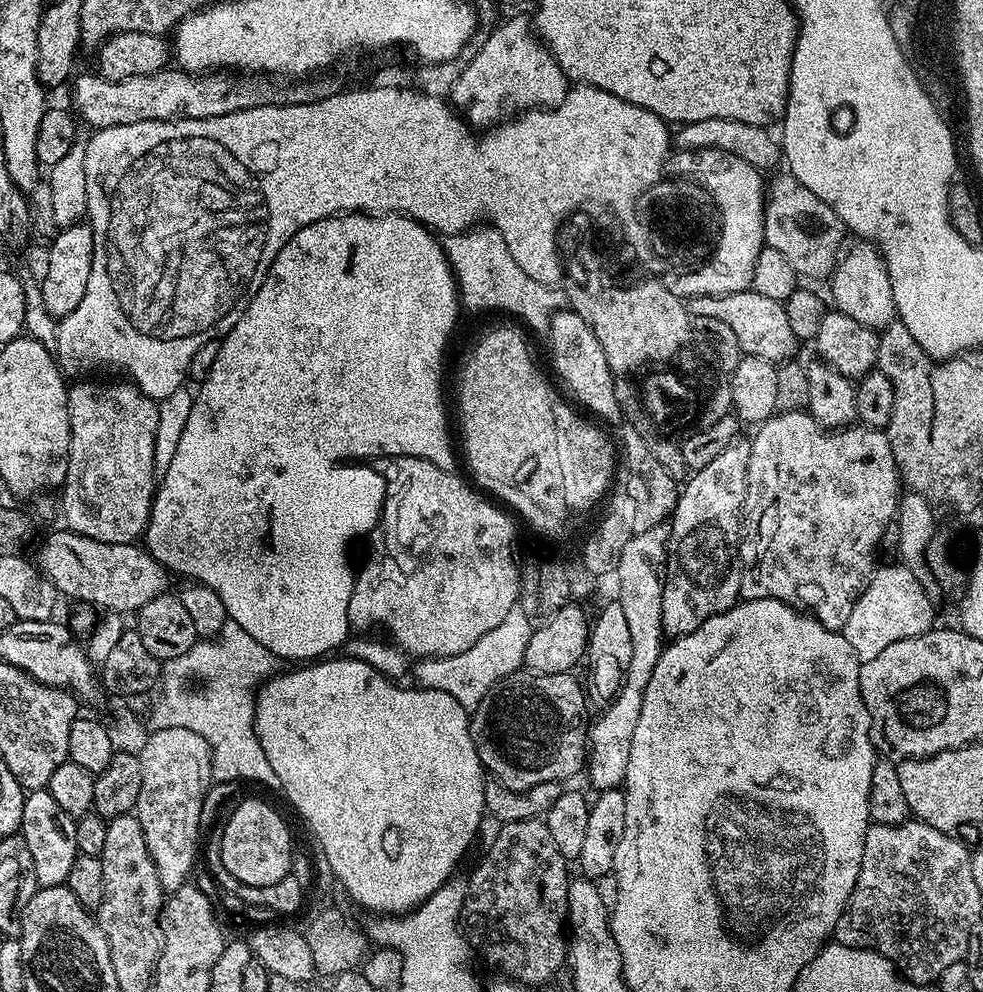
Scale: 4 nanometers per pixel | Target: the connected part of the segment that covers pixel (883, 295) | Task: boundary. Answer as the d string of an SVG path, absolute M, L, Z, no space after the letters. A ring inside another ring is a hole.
M856 242L847 252L848 249L839 257L836 270L830 277L835 311L862 322L862 326L882 330L897 319L894 290L890 286L890 274L884 265L884 258L871 242Z

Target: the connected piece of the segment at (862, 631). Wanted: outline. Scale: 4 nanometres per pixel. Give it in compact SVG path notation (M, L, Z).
M899 562L884 564L873 571L867 586L862 590L850 618L846 618L843 634L846 642L854 649L854 654L861 662L874 658L891 646L893 642L902 642L902 638L914 638L933 627L934 607L926 598L926 593L910 574L910 570Z

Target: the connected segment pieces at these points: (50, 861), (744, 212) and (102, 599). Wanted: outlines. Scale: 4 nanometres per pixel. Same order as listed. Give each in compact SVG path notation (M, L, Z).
M32 790L25 795L18 832L23 836L30 855L34 858L34 874L39 887L67 885L70 866L74 866L74 858L78 854L75 844L76 823L74 817L66 814L62 806L58 806L54 794L47 790Z
M681 148L669 155L666 165L672 174L683 174L687 179L697 183L709 196L718 209L720 217L720 235L711 256L703 261L695 270L684 270L681 276L663 277L662 282L670 294L681 298L693 296L721 296L746 292L752 287L754 266L758 262L758 254L765 248L764 242L764 201L766 199L766 180L763 180L761 169L755 168L750 162L738 158L738 154L730 154L717 148Z
M52 532L40 544L34 563L46 579L52 581L61 597L70 596L74 602L87 602L108 614L139 612L150 598L169 591L170 573L163 564L139 543L111 544L86 538L77 532Z

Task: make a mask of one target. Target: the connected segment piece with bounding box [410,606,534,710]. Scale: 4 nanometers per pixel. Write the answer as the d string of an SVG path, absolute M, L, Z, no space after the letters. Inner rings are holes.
M514 607L499 626L482 634L482 638L478 638L470 650L462 650L462 654L453 656L426 656L417 659L410 673L411 683L417 688L442 690L463 708L475 710L497 682L524 668L526 646L530 643L533 627L533 620L520 607Z

